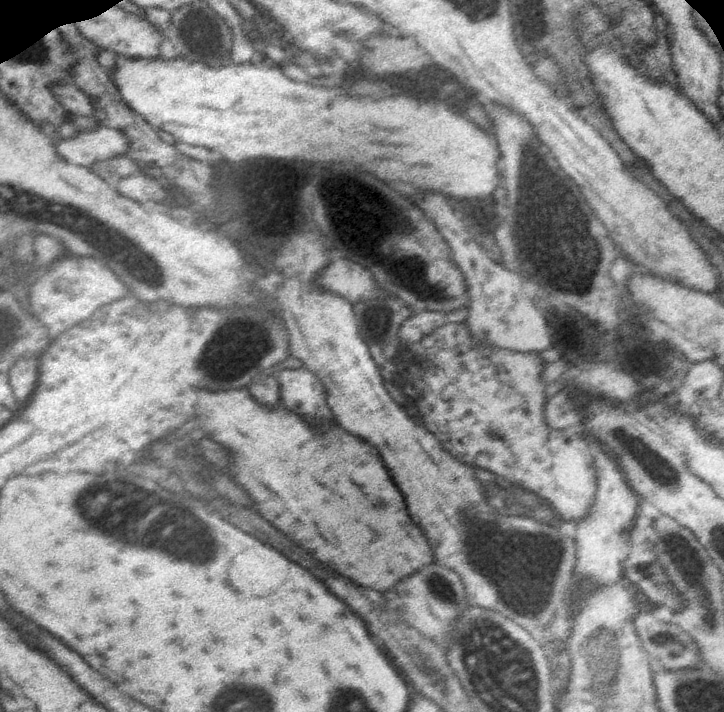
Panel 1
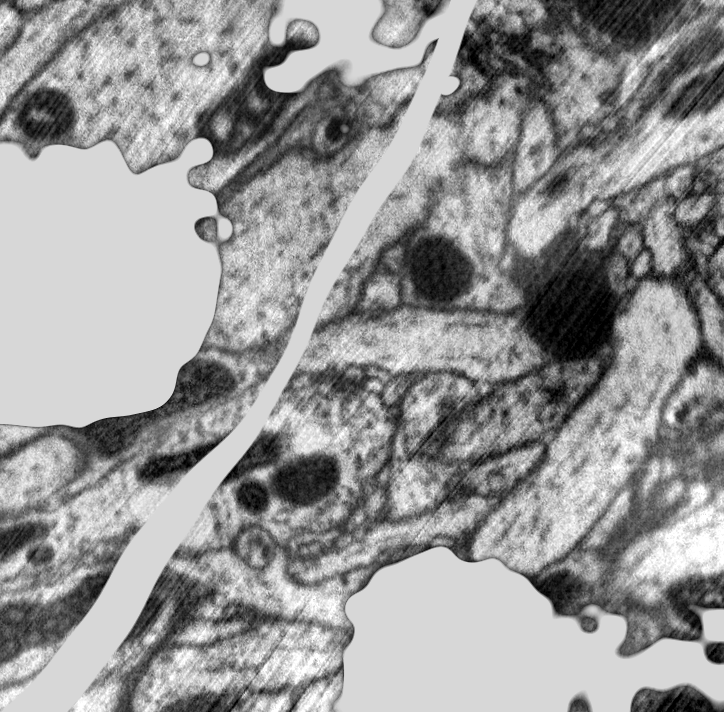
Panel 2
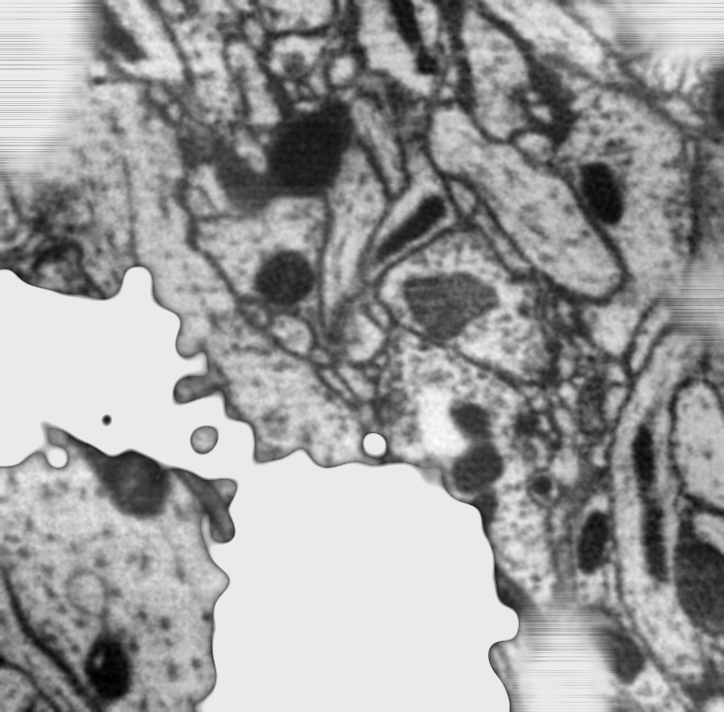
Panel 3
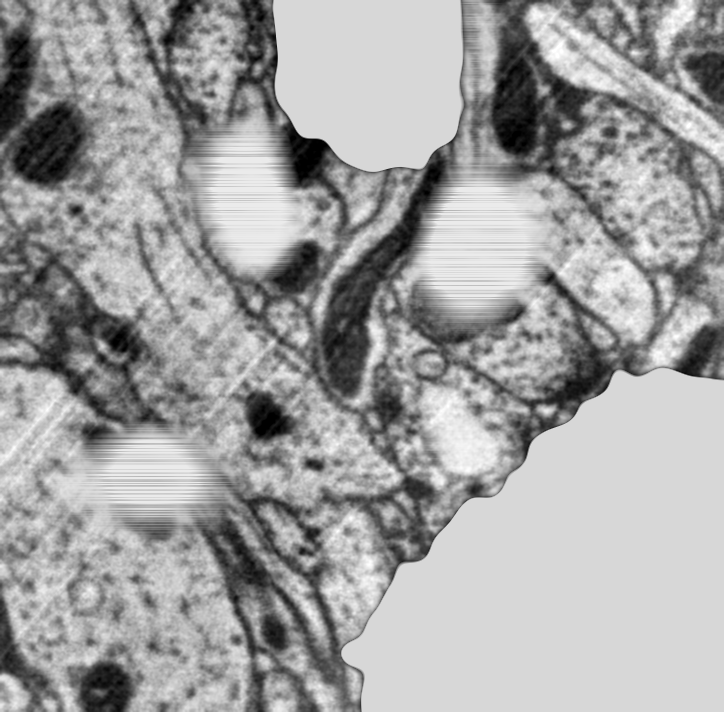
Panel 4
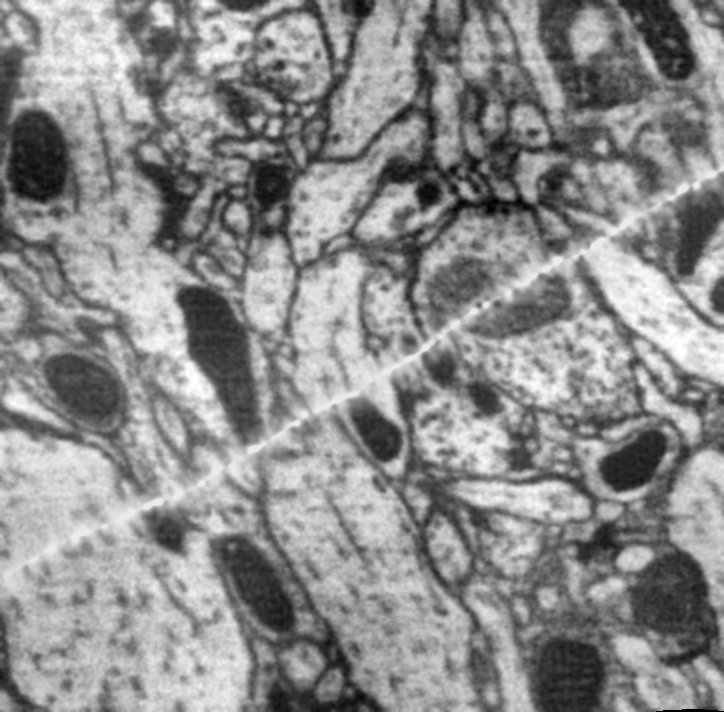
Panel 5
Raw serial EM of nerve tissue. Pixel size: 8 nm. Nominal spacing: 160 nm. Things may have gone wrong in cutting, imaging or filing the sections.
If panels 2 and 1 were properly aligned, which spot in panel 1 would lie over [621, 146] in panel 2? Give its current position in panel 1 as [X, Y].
[69, 210]

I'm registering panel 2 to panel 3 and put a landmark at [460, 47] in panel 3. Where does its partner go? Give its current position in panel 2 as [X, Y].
[701, 447]

